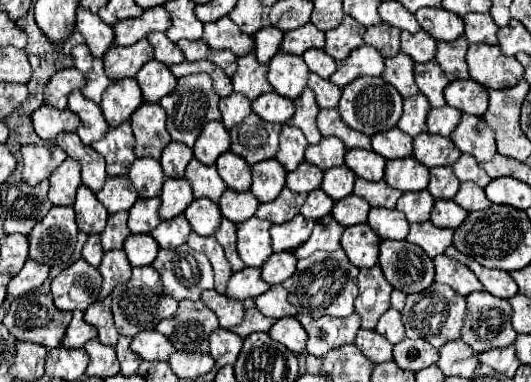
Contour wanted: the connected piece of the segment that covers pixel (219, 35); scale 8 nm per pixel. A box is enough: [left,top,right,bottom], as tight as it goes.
[202,17,254,57]

